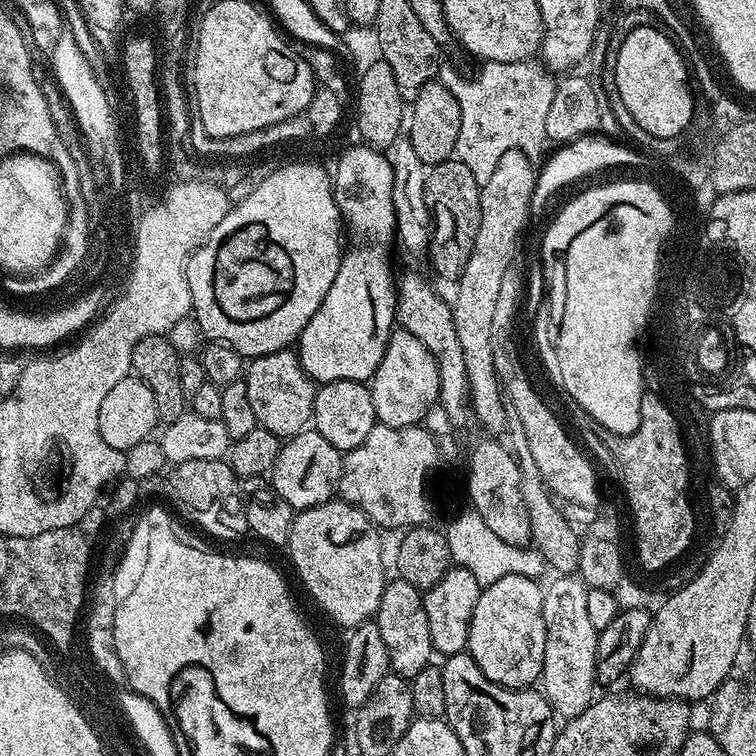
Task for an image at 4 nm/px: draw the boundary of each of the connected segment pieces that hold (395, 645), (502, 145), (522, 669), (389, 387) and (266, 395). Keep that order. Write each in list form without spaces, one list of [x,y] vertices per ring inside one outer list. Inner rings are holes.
[[[399,578],[387,581],[382,590],[382,602],[378,602],[375,622],[386,642],[388,666],[402,679],[412,681],[414,674],[433,663],[434,653],[430,642],[430,625],[426,622],[426,610],[421,590]]]
[[[489,60],[479,67],[473,76],[464,80],[458,69],[444,66],[438,73],[438,79],[446,86],[446,90],[450,90],[450,94],[454,94],[458,110],[462,114],[455,159],[462,161],[482,185],[490,182],[490,174],[494,174],[494,166],[498,166],[498,158],[502,158],[502,154],[518,150],[530,158],[536,158],[544,144],[549,143],[546,117],[550,102],[554,99],[556,80],[543,63],[532,60]]]
[[[507,576],[487,585],[481,591],[470,618],[468,635],[468,655],[474,658],[478,670],[486,674],[490,682],[504,688],[528,688],[544,675],[544,655],[546,654],[546,622],[544,621],[544,593],[541,585],[531,576]]]
[[[396,330],[388,339],[388,345],[382,354],[382,362],[378,362],[378,370],[372,375],[370,387],[374,398],[374,414],[379,423],[395,428],[414,426],[423,421],[423,416],[432,407],[437,407],[440,399],[440,371],[430,354],[430,350],[426,350],[426,346],[421,340],[414,338],[414,334],[409,332]]]
[[[285,350],[251,357],[242,379],[259,427],[281,438],[291,438],[309,427],[318,384],[302,367],[295,351]]]

